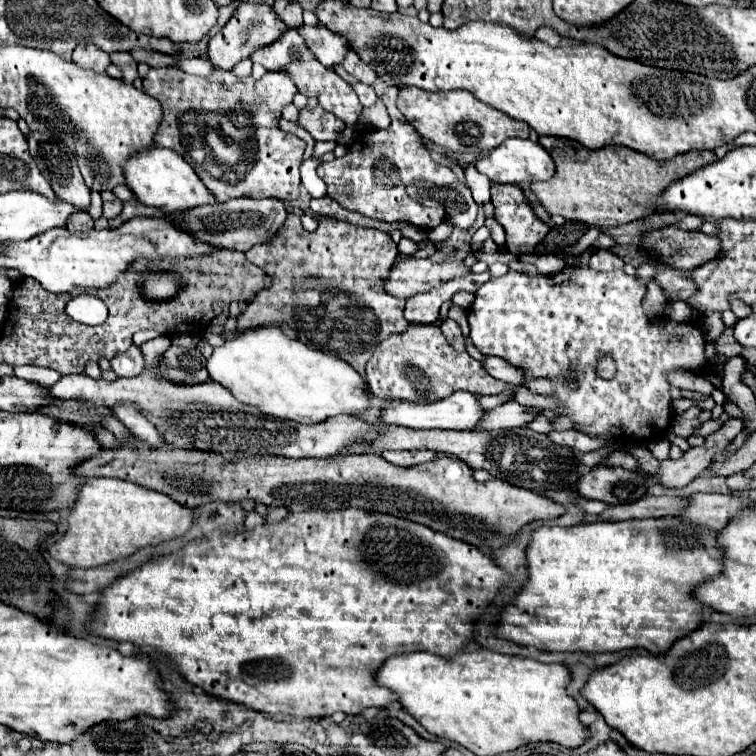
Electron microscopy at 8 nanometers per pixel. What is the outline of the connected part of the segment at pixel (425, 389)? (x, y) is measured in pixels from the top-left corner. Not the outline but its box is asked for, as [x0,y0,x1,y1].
[366,324,506,402]

